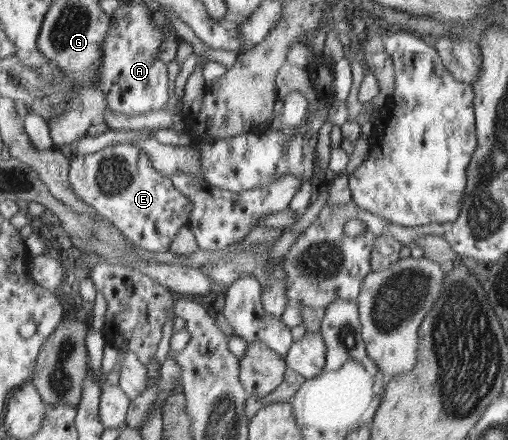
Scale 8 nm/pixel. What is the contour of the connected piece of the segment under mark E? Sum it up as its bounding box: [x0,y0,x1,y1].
[68,143,192,252]

